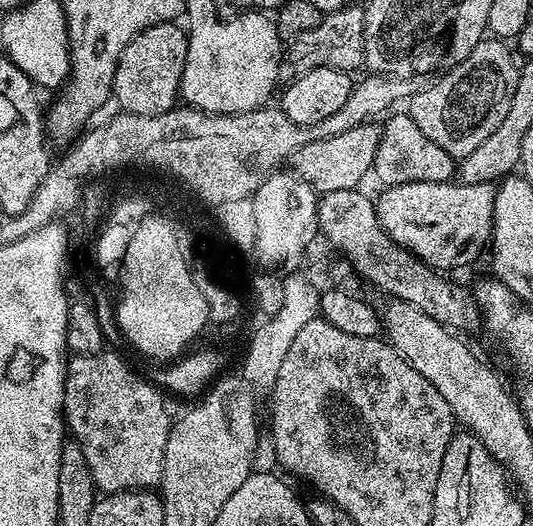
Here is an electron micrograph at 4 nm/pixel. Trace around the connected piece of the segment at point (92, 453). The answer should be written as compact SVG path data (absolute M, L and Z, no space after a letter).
M110 351L82 357L73 355L65 367L65 408L67 429L80 445L91 467L91 479L102 494L123 493L126 489L152 490L160 486L164 467L164 452L171 426L169 409L165 406L162 390L152 380L140 377L121 357Z

